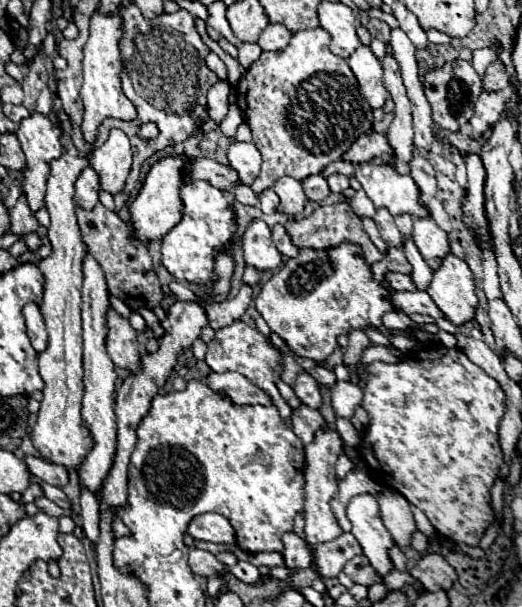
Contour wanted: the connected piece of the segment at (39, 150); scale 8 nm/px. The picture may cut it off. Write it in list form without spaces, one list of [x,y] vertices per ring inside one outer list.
[[[32,112],[28,118],[24,118],[18,126],[16,132],[22,150],[26,154],[26,170],[22,172],[22,186],[24,186],[24,194],[28,198],[30,210],[36,212],[38,208],[44,206],[44,194],[46,194],[46,180],[50,174],[50,160],[62,156],[62,126],[58,118],[52,118],[50,114],[40,114],[40,112]]]

